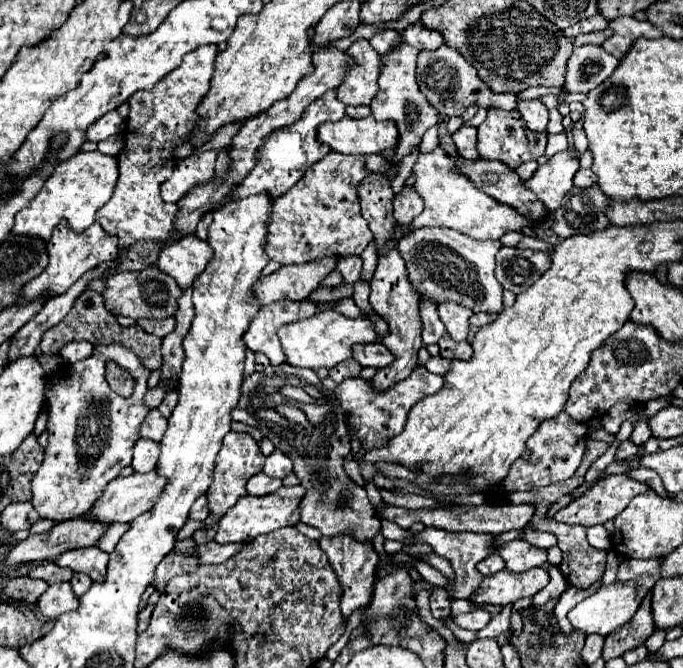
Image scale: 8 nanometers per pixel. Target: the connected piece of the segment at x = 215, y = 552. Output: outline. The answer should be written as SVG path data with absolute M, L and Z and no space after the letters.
M209 541L205 545L199 545L197 553L199 553L201 563L225 563L229 557L239 553L243 549L243 545L245 543L239 543L239 545L219 545L215 541Z

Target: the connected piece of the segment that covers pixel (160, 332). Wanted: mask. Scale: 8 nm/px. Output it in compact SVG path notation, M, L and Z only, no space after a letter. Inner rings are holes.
M167 317L163 321L147 321L147 319L143 319L143 321L137 321L137 325L143 331L147 331L147 333L157 335L157 337L163 339L167 333L171 333L175 329L175 317Z

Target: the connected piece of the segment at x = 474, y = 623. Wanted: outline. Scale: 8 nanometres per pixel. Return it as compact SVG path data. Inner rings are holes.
M471 611L471 613L465 613L465 615L455 615L453 617L455 625L459 625L461 629L469 629L469 631L479 631L489 621L491 621L491 613L489 611Z

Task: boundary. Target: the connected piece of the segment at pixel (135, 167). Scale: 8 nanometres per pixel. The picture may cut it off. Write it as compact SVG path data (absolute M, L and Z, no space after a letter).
M203 45L203 49L195 49L195 53L183 57L179 69L163 77L163 81L159 81L153 91L135 93L135 97L129 101L129 117L123 131L125 147L117 155L119 179L115 193L95 213L97 223L109 235L117 237L121 249L133 245L139 239L165 241L173 233L177 205L167 205L159 195L159 187L173 173L173 149L181 143L183 137L191 135L197 125L197 105L209 91L215 57L217 45Z

